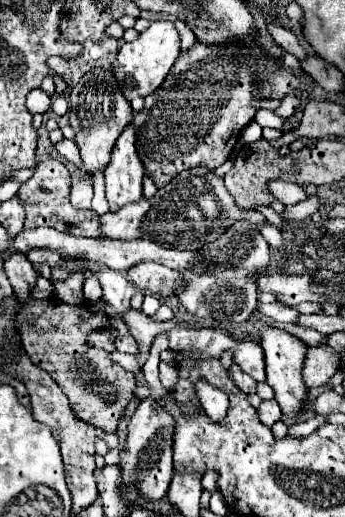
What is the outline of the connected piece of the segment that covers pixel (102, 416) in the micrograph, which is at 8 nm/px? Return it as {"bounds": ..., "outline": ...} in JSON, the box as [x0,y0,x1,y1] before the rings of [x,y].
{"bounds":[16,298,136,432],"outline":[[[30,298],[16,312],[16,322],[20,324],[20,338],[30,360],[44,368],[60,386],[60,390],[68,396],[74,414],[98,426],[104,432],[116,432],[118,424],[130,404],[130,394],[134,394],[136,378],[132,372],[126,372],[120,364],[110,360],[110,354],[98,348],[92,348],[86,338],[90,332],[106,330],[110,326],[110,318],[106,314],[92,312],[88,302],[80,306],[70,306],[56,298]]]}

